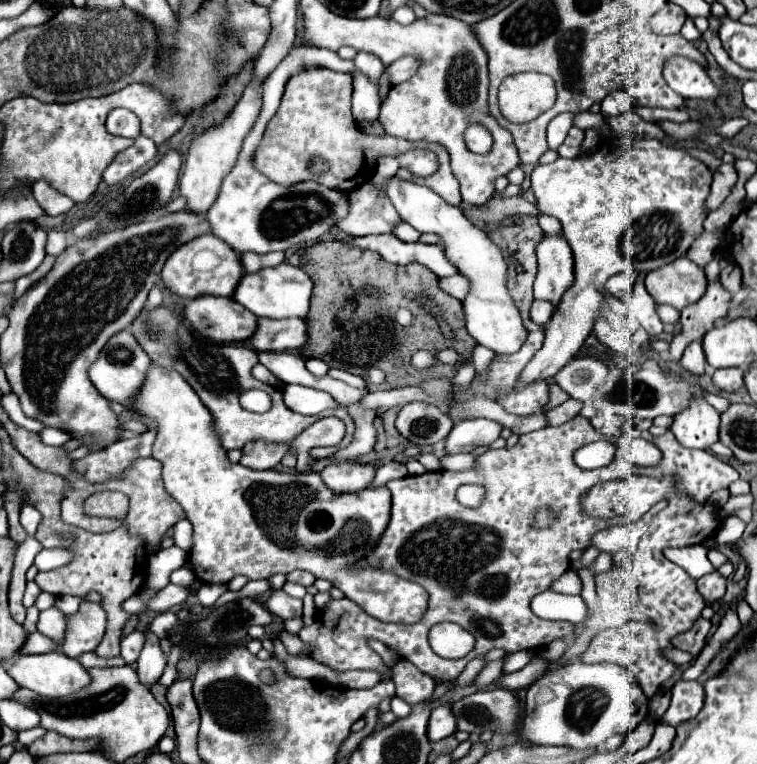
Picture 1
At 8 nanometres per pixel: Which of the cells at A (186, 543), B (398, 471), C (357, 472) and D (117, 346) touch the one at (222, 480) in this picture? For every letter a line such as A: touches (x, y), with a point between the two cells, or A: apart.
A: touches (192, 533)
B: touches (376, 486)
C: touches (335, 490)
D: touches (137, 391)

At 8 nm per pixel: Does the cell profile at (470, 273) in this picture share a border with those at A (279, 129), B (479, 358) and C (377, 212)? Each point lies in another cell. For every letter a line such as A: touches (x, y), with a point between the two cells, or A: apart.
A: touches (438, 194)
B: touches (487, 347)
C: touches (394, 207)

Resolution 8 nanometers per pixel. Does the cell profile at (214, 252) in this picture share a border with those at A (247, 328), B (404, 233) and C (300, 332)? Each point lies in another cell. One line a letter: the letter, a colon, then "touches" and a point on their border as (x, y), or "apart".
A: touches (206, 294)
B: apart
C: apart

